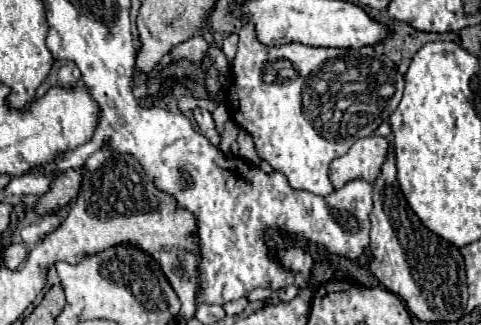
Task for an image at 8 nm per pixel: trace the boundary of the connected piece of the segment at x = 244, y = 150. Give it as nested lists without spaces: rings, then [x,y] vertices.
[[[241,136],[241,138],[239,138],[239,156],[245,158],[247,162],[255,164],[255,166],[259,164],[259,156],[257,156],[257,152],[255,152],[255,144],[253,144],[251,138],[247,138],[247,136]]]

